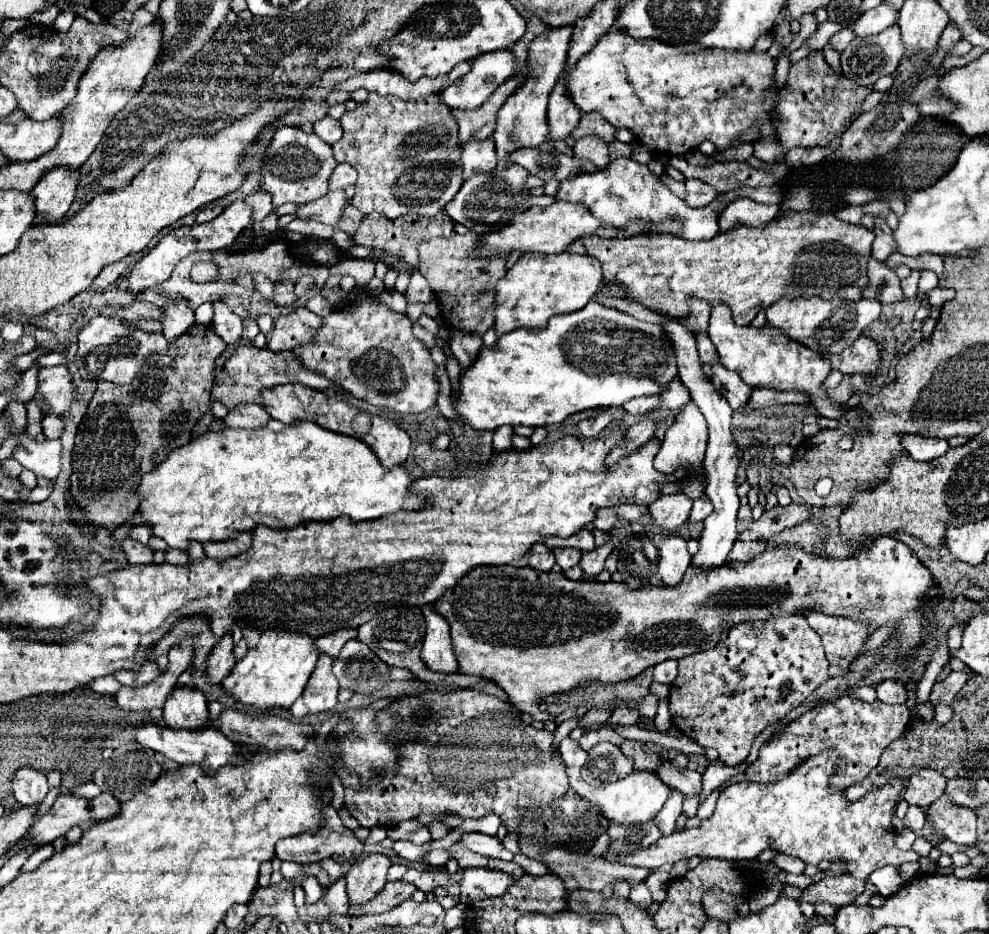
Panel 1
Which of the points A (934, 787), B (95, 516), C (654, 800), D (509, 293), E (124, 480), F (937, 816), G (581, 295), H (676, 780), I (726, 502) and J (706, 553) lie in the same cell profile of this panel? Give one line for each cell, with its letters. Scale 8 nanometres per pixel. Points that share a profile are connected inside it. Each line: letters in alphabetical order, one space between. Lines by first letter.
A
B E
C
D G
F
H
I J

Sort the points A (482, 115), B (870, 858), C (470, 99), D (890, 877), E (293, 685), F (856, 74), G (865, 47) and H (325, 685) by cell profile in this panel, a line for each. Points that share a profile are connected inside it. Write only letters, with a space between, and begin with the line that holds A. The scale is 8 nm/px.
A
B
C
D
E
F G
H

